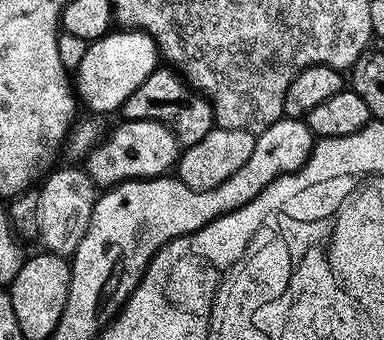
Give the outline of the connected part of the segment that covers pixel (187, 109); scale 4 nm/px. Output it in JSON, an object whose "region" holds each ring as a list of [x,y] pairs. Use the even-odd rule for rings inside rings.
{"region":[[[159,66],[153,71],[123,104],[126,115],[132,120],[159,120],[170,124],[177,134],[187,132],[187,144],[197,142],[209,128],[216,127],[211,102],[201,92],[195,91],[174,68]]]}

